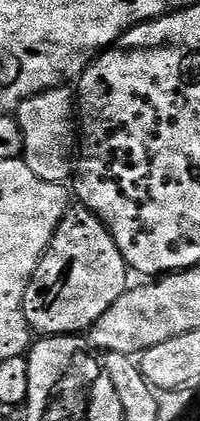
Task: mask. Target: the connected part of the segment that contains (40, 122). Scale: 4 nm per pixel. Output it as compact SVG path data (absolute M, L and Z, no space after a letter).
M63 85L34 95L18 105L16 118L24 133L24 158L28 169L32 169L40 181L65 184L74 174L76 148L80 143L76 134L75 92Z

